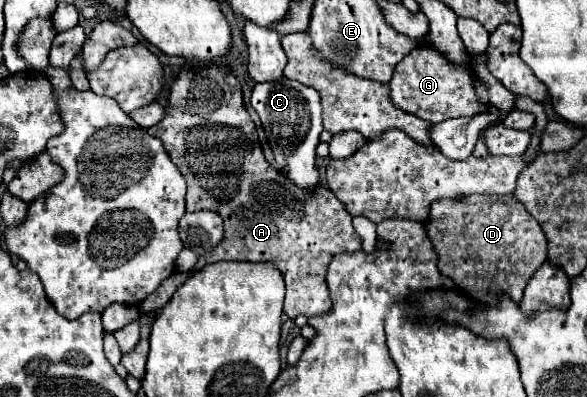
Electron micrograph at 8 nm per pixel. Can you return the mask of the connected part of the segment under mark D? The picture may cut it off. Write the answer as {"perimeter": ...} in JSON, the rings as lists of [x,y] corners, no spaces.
{"perimeter":[[[513,195],[435,201],[425,227],[439,255],[439,271],[469,297],[489,305],[497,305],[503,295],[519,303],[527,281],[547,259],[547,239],[539,223]]]}

